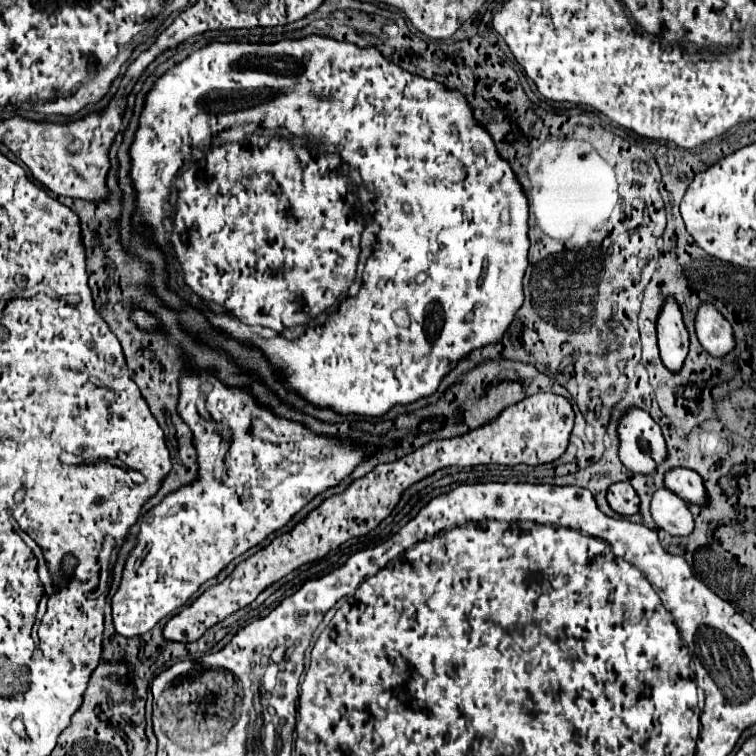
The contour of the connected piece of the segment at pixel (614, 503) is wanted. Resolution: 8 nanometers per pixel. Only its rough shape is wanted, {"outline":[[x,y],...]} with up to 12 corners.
{"outline":[[631,483],[607,491],[611,509],[623,517],[639,511],[639,495]]}

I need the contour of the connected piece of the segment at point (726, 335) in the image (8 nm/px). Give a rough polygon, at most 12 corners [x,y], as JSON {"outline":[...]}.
{"outline":[[709,301],[697,309],[695,333],[715,357],[735,347],[729,321]]}

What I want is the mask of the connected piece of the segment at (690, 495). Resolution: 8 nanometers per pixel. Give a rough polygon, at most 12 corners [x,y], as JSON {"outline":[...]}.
{"outline":[[685,467],[665,473],[665,487],[687,503],[705,503],[703,479]]}

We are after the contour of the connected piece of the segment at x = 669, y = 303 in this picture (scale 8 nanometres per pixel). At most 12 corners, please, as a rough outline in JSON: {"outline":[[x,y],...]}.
{"outline":[[667,297],[657,339],[665,367],[679,371],[689,335],[679,303]]}

